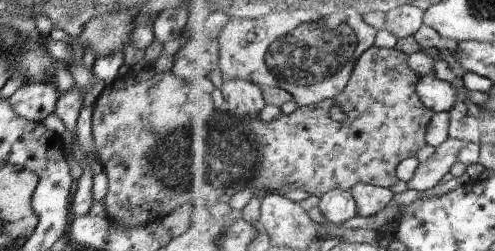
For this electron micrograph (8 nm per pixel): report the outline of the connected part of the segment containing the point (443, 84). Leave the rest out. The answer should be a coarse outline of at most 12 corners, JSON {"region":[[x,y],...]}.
{"region":[[434,74],[421,77],[417,91],[435,113],[450,111],[459,90]]}

